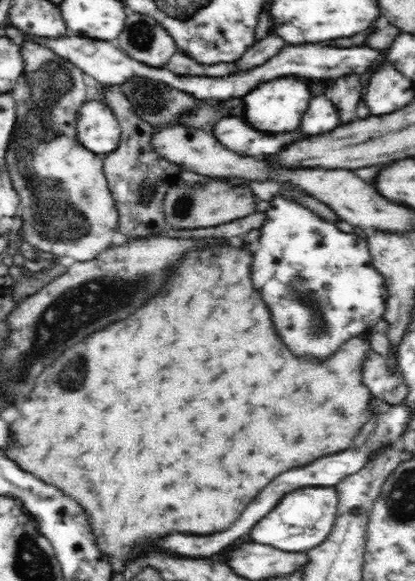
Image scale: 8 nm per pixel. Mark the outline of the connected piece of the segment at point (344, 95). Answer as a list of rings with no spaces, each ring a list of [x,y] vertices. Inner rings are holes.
[[[355,73],[346,74],[332,82],[331,88],[324,94],[337,106],[341,114],[341,122],[349,122],[355,118],[355,110],[363,92],[363,84],[359,77],[360,75]]]

